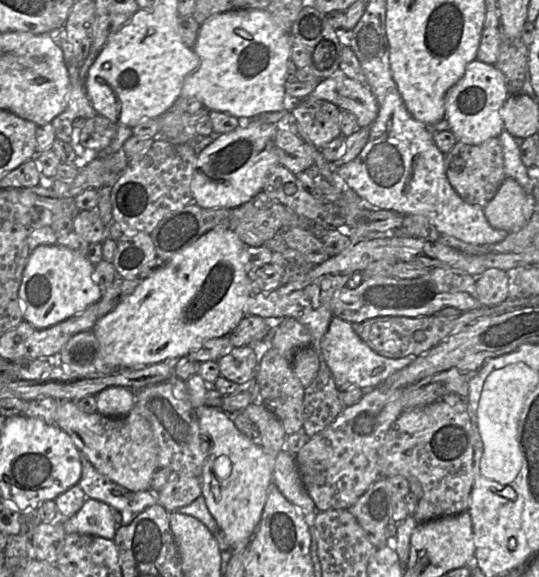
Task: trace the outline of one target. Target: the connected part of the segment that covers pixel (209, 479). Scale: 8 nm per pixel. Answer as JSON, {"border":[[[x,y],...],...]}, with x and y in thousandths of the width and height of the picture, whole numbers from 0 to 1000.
{"border":[[[365,648],[351,653],[343,664],[353,683],[351,700],[364,711],[371,752],[377,764],[382,768],[382,795],[371,825],[373,854],[390,891],[421,931],[429,951],[460,950],[481,912],[503,839],[510,839],[527,861],[542,872],[568,899],[575,899],[588,884],[579,863],[560,837],[547,789],[525,778],[512,792],[499,790],[486,773],[471,769],[464,759],[451,754],[410,709],[378,702],[378,686],[386,676],[397,674],[395,666],[382,664]]]}

